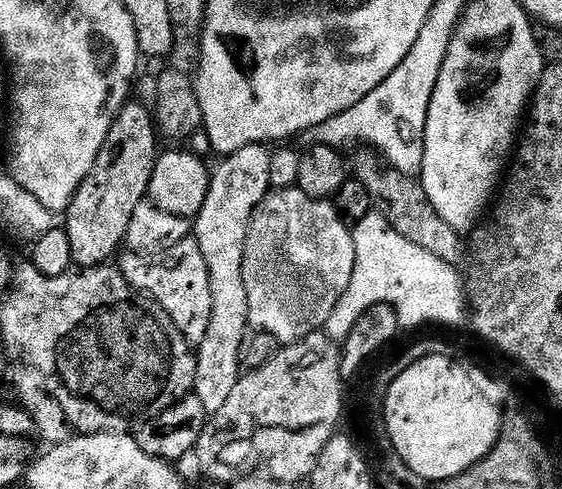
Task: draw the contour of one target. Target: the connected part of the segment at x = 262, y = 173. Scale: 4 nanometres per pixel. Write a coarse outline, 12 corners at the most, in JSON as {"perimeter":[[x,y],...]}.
{"perimeter":[[271,151],[211,173],[194,239],[213,304],[193,393],[210,416],[242,375],[243,250],[272,188]]}

